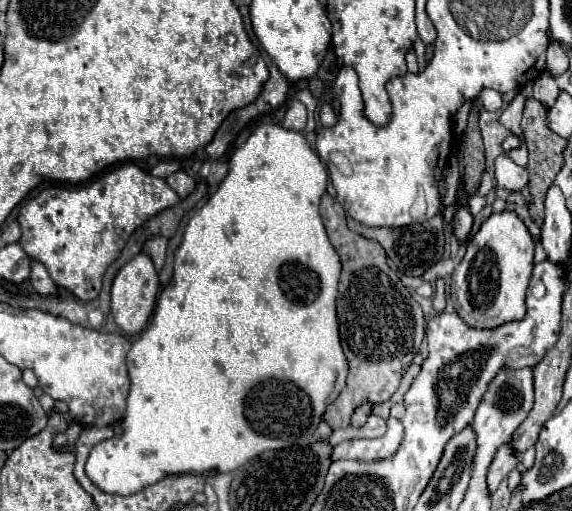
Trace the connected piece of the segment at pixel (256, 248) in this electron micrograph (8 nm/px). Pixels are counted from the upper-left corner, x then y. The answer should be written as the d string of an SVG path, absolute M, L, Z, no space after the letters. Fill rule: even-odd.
M258 121L250 137L244 145L240 145L232 157L230 157L230 169L228 175L218 185L216 193L200 207L190 223L186 225L182 245L178 247L174 255L174 275L172 283L168 283L160 297L148 327L140 333L138 341L132 343L132 349L128 351L126 365L128 365L128 377L130 377L130 393L128 393L128 407L122 421L124 433L120 437L114 437L112 441L98 443L86 463L88 477L108 493L118 495L132 495L166 475L178 475L178 473L204 473L210 469L216 469L218 473L230 473L238 467L242 467L246 461L254 459L256 455L268 451L268 449L282 449L284 445L300 443L302 437L312 435L322 419L322 413L330 403L336 401L342 387L346 385L346 373L348 363L344 359L340 337L338 337L338 319L336 319L336 289L338 289L338 277L340 277L340 257L336 255L332 243L328 241L326 229L320 221L320 197L326 191L328 185L328 173L322 165L320 157L310 149L304 135L298 131L288 131L274 123ZM290 435L290 443L284 441L284 437Z

